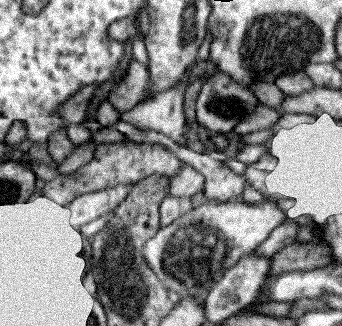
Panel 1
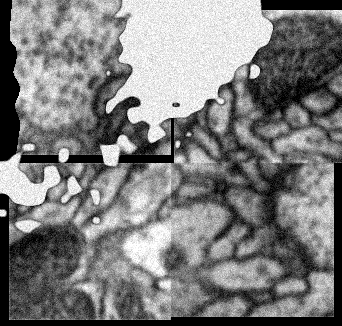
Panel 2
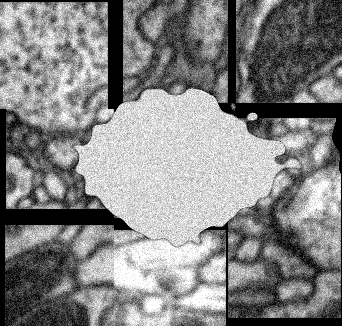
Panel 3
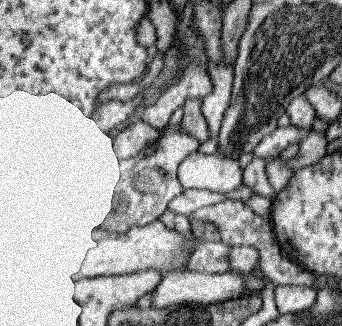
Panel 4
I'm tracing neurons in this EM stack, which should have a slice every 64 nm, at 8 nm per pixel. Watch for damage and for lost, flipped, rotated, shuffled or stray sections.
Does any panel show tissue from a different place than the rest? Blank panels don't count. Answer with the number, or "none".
none

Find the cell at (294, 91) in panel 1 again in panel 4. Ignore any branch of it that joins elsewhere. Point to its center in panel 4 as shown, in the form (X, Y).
(328, 104)

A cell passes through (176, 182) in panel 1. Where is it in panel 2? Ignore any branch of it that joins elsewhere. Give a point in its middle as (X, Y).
(159, 173)

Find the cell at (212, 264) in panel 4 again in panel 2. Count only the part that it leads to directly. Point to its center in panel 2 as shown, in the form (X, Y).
(223, 248)

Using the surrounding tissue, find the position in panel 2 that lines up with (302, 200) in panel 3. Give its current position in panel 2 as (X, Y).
(294, 181)

